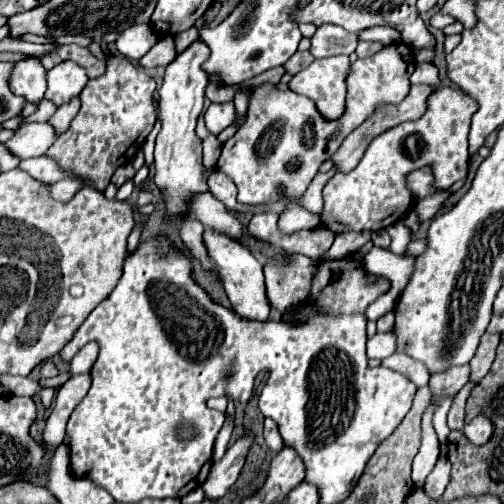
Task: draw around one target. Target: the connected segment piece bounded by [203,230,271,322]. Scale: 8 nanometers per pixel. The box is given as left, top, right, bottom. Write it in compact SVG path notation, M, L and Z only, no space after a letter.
M205 230L203 234L205 246L209 250L211 260L217 264L217 270L221 274L223 280L223 288L229 296L229 302L233 306L233 310L245 318L245 320L257 320L257 322L265 322L269 318L269 300L267 300L267 292L265 292L265 278L263 278L263 264L257 262L251 252L239 244L237 240L231 240L225 234L217 234L211 230Z

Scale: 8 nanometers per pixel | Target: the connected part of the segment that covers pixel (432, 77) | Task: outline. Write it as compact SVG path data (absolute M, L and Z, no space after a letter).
M433 62L416 64L416 69L410 77L411 84L427 84L437 89L440 85L438 68Z

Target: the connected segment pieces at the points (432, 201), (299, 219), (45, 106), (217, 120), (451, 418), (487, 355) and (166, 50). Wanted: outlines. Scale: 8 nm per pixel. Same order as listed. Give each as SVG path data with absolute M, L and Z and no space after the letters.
M447 190L447 192L435 192L433 196L427 196L427 200L419 200L419 202L415 204L415 212L417 212L419 222L431 220L431 218L437 214L437 210L441 208L441 204L443 204L449 196L451 196L451 192Z
M302 211L302 213L281 213L278 220L278 226L282 232L309 230L309 228L313 228L317 224L320 224L320 217L311 214L309 211Z
M43 99L38 109L32 115L26 117L23 120L23 125L29 124L31 122L45 122L48 121L49 118L55 113L57 107L49 100Z
M233 102L227 104L211 104L205 112L205 122L207 122L207 130L211 134L219 134L223 132L227 126L231 126L235 120L235 106Z
M468 382L456 394L447 416L447 424L451 430L463 430L463 426L465 426L465 405L474 386L472 382Z
M485 332L483 338L481 338L481 344L477 348L477 354L473 356L473 362L471 362L471 380L481 380L496 357L497 344L501 340L501 334L491 334L491 332Z
M165 36L165 38L161 38L161 40L139 60L139 64L141 64L143 68L167 66L175 56L177 56L177 54L175 54L175 46L173 46L171 36Z

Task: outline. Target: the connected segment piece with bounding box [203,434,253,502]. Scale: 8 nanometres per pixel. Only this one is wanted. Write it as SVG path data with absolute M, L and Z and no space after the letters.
M245 434L243 438L237 440L237 444L233 444L221 462L213 464L205 484L203 484L203 490L205 490L205 498L207 500L219 500L225 496L225 492L235 484L241 468L243 468L243 462L245 462L245 456L247 456L247 450L253 442L253 436L251 434Z

